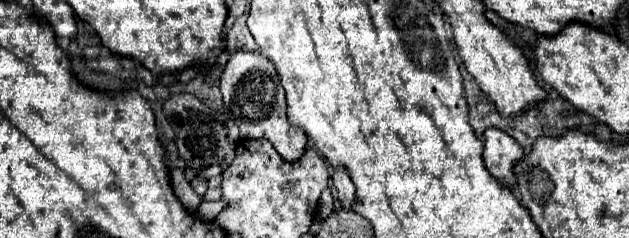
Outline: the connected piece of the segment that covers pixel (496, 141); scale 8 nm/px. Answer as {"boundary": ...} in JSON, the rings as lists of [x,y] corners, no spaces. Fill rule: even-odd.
{"boundary":[[[498,128],[484,130],[484,162],[488,170],[506,186],[512,188],[516,180],[512,180],[512,164],[524,156],[522,146]]]}

